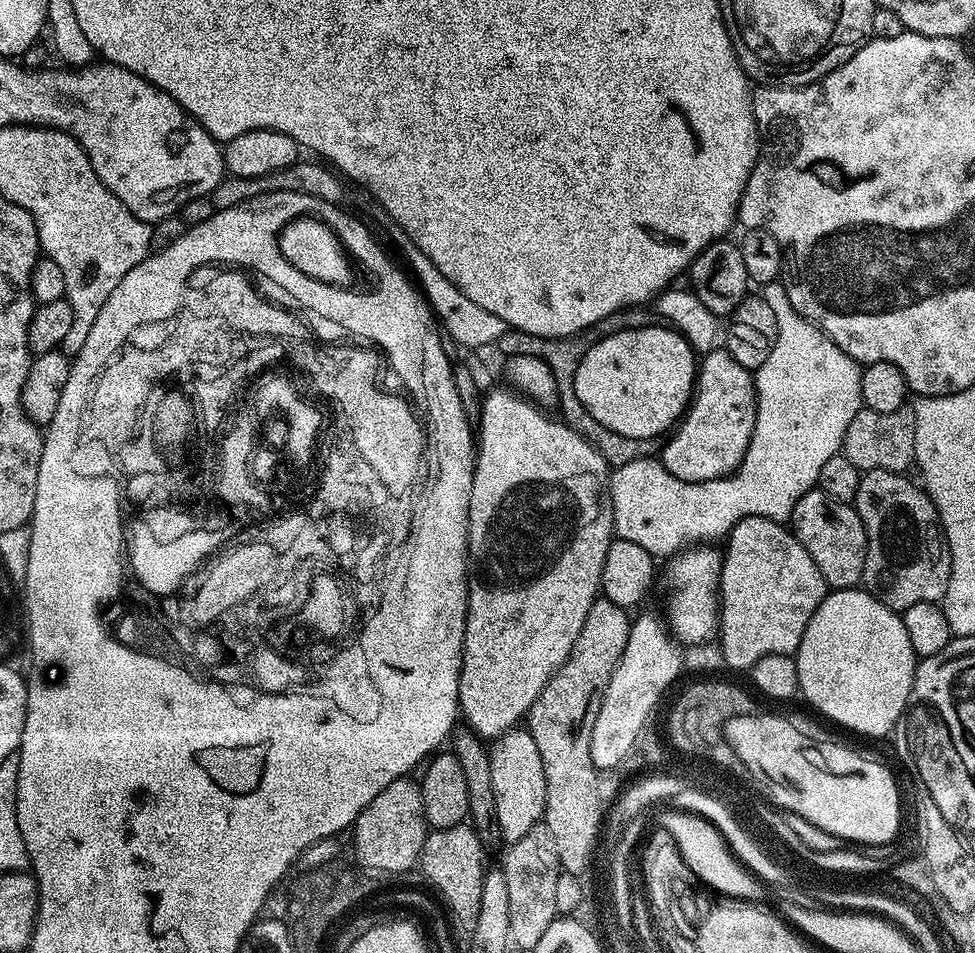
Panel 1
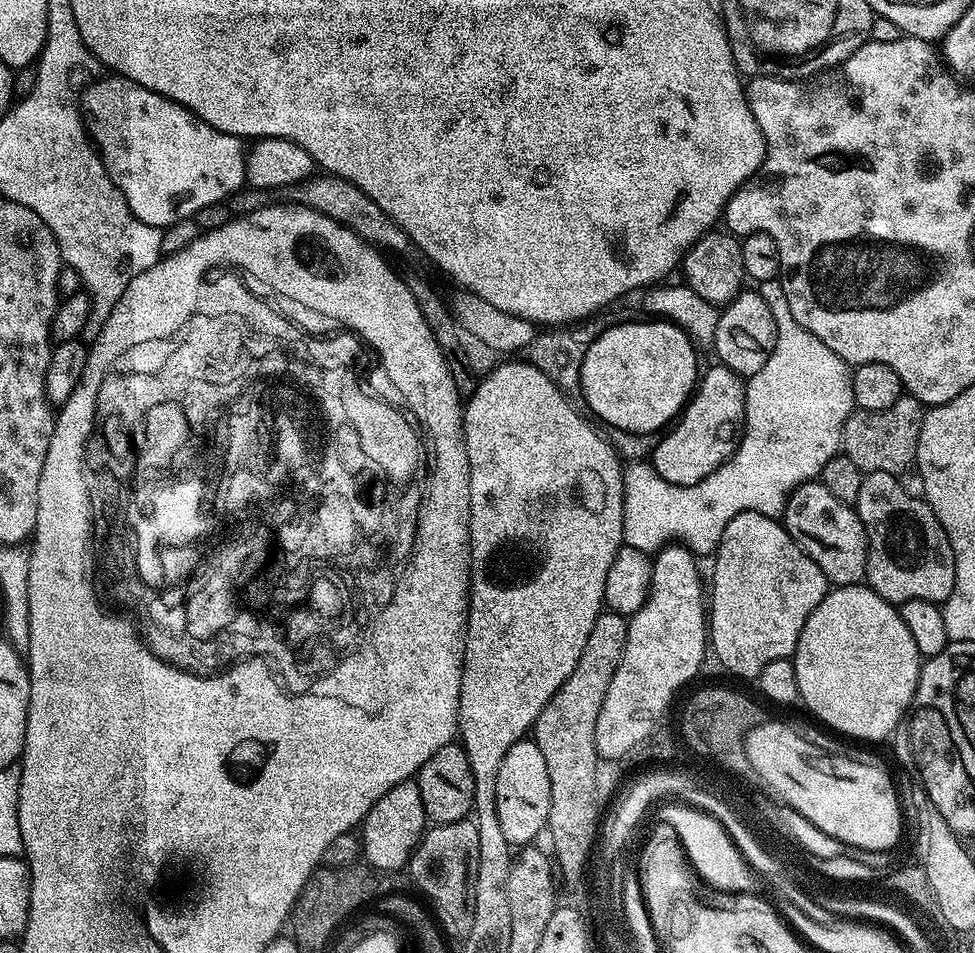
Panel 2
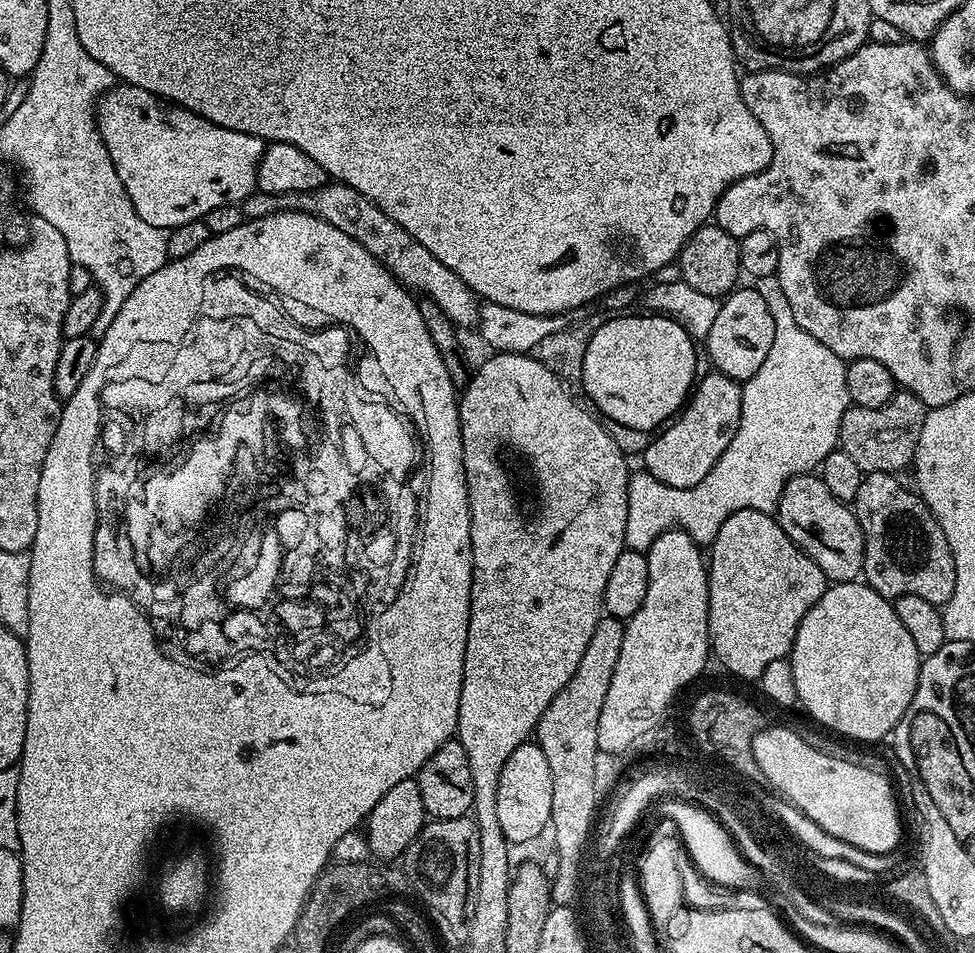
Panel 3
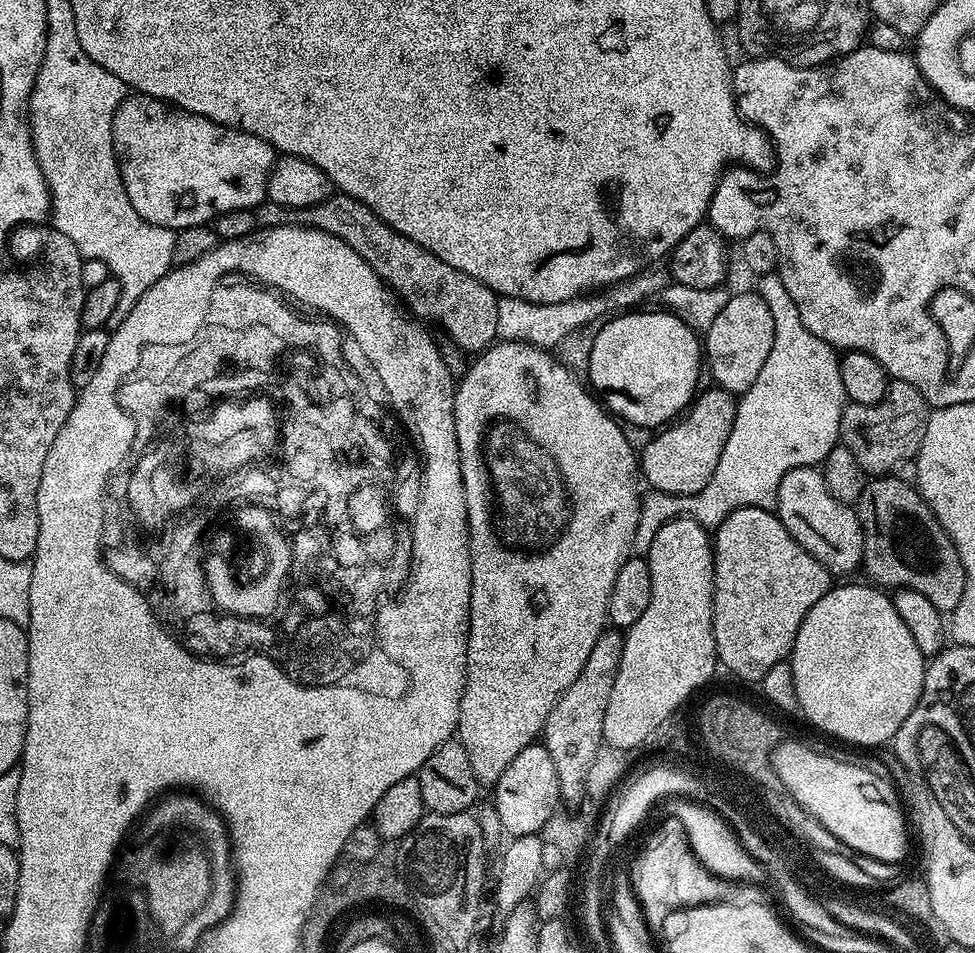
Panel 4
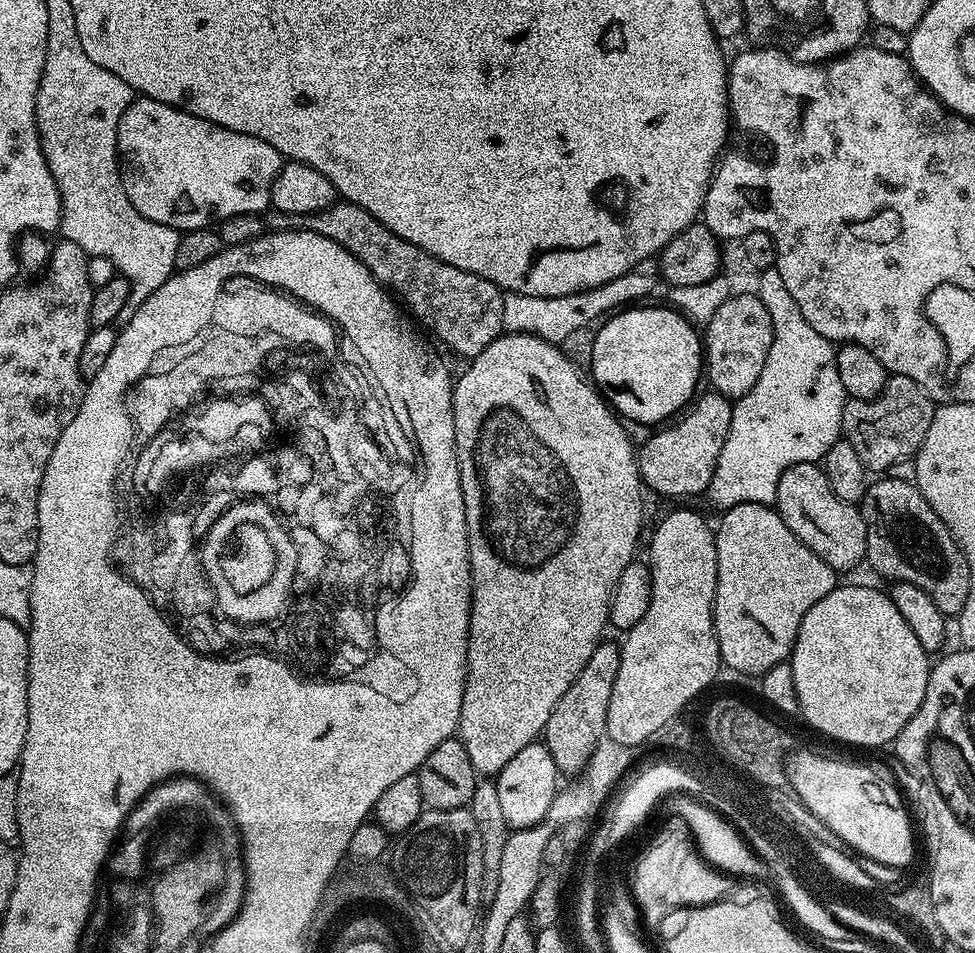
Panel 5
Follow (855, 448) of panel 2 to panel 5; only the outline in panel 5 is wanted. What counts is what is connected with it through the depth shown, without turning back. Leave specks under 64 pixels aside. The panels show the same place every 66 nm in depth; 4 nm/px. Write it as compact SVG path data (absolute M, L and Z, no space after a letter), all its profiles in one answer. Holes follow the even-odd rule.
M892 374L889 375L882 394L872 400L845 399L840 430L843 439L854 446L858 458L862 458L869 473L884 474L887 473L884 472L887 468L892 468L903 460L911 461L920 451L936 409L937 405L926 394L926 390L918 386L918 382Z

